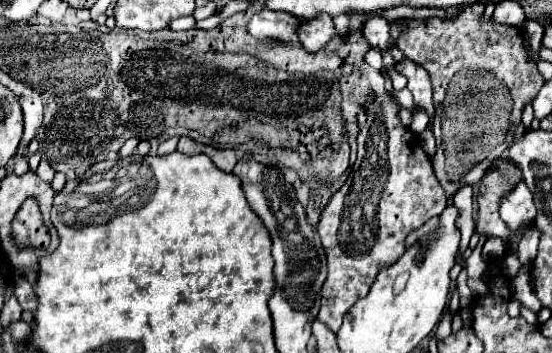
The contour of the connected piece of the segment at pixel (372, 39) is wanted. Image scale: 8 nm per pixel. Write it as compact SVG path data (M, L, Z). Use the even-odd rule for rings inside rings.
M371 16L367 22L363 22L361 34L365 36L365 42L371 48L379 48L379 50L387 50L395 62L399 62L403 58L403 52L397 48L397 44L393 44L391 34L389 34L389 22L383 16Z

